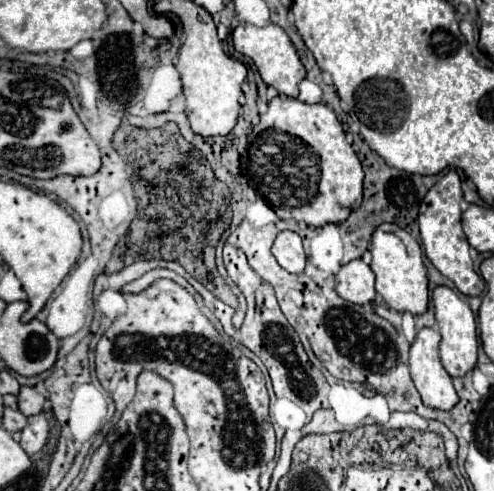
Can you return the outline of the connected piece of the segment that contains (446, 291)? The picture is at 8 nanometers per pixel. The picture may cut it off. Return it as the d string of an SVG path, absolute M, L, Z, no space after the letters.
M436 287L432 293L432 303L436 309L438 333L442 335L440 341L442 365L450 373L450 377L464 377L476 367L478 361L478 333L476 333L474 313L450 287Z

